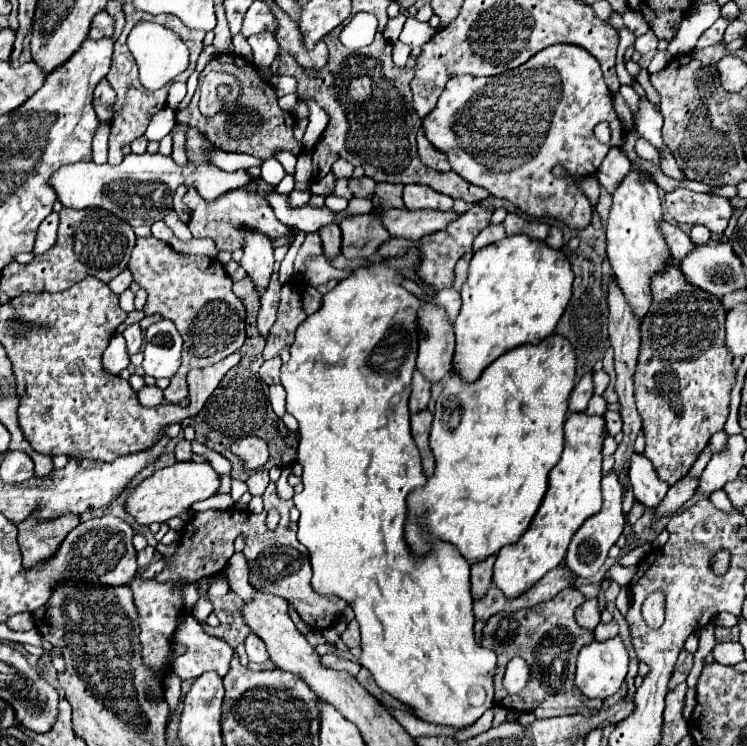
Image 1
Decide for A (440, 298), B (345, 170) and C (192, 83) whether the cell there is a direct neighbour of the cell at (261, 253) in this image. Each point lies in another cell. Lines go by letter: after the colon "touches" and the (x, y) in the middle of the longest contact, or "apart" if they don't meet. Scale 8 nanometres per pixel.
A: apart
B: apart
C: apart

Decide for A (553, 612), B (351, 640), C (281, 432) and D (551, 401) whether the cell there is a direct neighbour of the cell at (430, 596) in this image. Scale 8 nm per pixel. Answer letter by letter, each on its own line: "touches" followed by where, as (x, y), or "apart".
A: touches (495, 667)
B: touches (359, 630)
C: touches (297, 445)
D: touches (407, 519)

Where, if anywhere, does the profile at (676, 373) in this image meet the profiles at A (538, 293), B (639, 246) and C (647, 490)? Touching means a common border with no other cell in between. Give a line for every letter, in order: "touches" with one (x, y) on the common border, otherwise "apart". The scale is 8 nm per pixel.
A: apart
B: touches (650, 287)
C: touches (655, 469)

